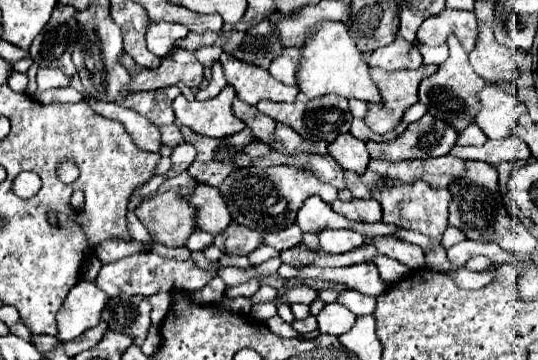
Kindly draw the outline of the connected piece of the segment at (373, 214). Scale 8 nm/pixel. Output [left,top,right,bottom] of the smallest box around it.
[332,199,382,223]

